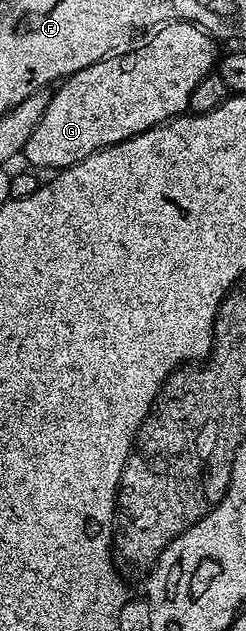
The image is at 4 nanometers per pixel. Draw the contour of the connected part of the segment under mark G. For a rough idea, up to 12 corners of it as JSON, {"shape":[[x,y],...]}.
{"shape":[[167,22],[52,91],[23,151],[63,171],[188,111],[218,43]]}

